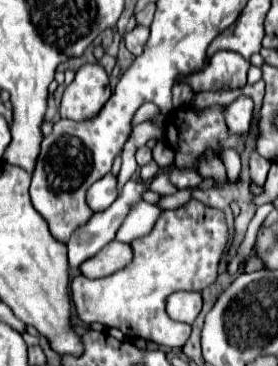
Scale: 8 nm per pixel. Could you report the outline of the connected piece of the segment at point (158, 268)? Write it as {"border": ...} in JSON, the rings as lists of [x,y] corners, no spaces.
{"border":[[[191,199],[179,209],[163,211],[149,235],[131,241],[133,261],[127,267],[103,279],[91,281],[83,275],[73,279],[71,295],[77,315],[85,323],[97,321],[115,327],[125,337],[141,337],[163,347],[183,347],[191,327],[173,321],[165,313],[165,297],[173,291],[203,291],[213,285],[227,241],[229,227],[221,209]]]}

